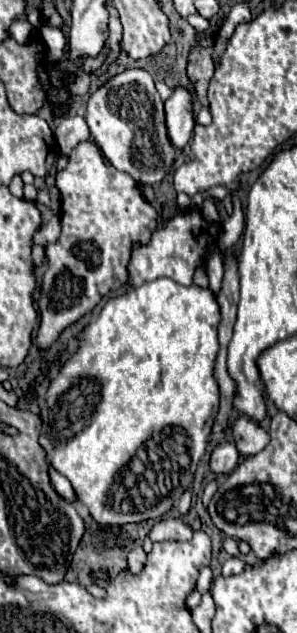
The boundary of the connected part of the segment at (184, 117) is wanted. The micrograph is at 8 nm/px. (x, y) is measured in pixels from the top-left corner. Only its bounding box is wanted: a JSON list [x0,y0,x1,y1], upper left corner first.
[164,87,194,151]

